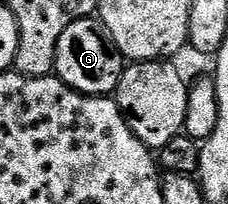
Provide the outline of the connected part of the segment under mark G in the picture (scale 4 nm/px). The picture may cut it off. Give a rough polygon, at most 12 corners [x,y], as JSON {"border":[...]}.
{"border":[[98,17],[57,40],[55,74],[82,94],[114,95],[123,54]]}

